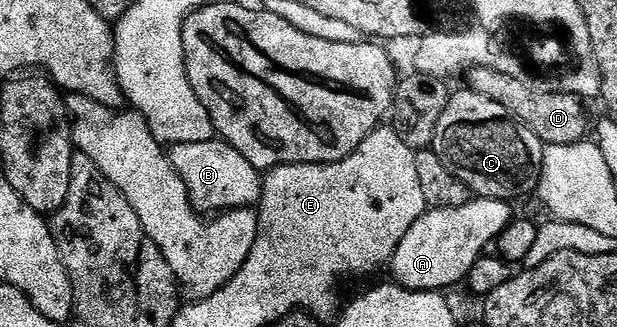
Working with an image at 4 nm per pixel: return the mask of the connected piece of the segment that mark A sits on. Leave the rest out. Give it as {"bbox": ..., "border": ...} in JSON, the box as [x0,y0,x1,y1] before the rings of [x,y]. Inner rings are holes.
{"bbox":[390,196,514,292],"border":[[[476,196],[458,208],[425,210],[422,217],[414,220],[414,224],[410,224],[410,232],[406,232],[406,236],[402,236],[402,244],[398,244],[398,248],[394,252],[390,263],[391,281],[407,290],[435,290],[437,292],[447,291],[447,286],[456,286],[459,282],[461,285],[467,279],[470,268],[474,268],[477,260],[487,251],[484,249],[487,246],[489,249],[495,243],[496,237],[514,221],[512,206],[511,201],[503,198]]]}

